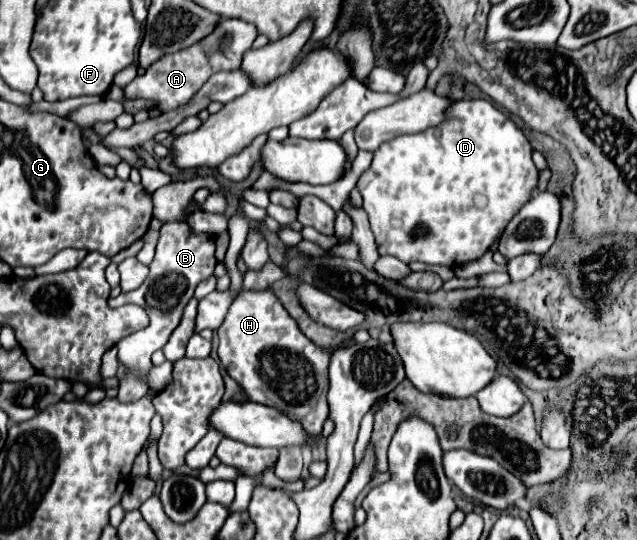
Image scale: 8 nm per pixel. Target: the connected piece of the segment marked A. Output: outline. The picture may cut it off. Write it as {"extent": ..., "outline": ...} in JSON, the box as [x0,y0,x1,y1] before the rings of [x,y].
{"extent":[124,19,258,113],"outline":[[[222,19],[210,35],[200,39],[188,49],[176,51],[174,55],[164,55],[160,61],[152,63],[142,75],[138,75],[132,83],[128,83],[124,91],[124,99],[150,99],[156,101],[156,109],[160,113],[172,111],[192,99],[194,93],[218,71],[234,71],[242,63],[242,55],[252,47],[258,31],[254,25],[242,19]]]}

